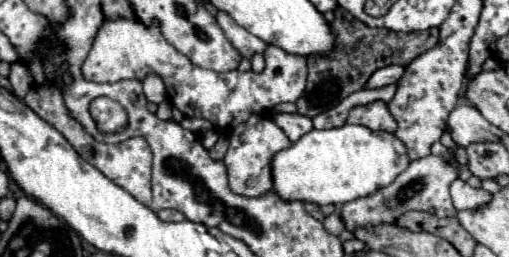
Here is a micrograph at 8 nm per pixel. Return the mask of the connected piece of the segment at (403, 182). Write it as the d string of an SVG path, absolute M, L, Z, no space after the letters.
M426 156L420 160L412 160L410 166L386 188L374 192L372 196L358 198L352 202L346 202L340 206L340 218L346 226L346 230L354 232L358 228L378 226L378 224L394 224L404 212L408 210L424 210L432 212L436 216L454 216L456 208L452 202L448 202L448 186L458 178L458 170L446 164L438 156Z

